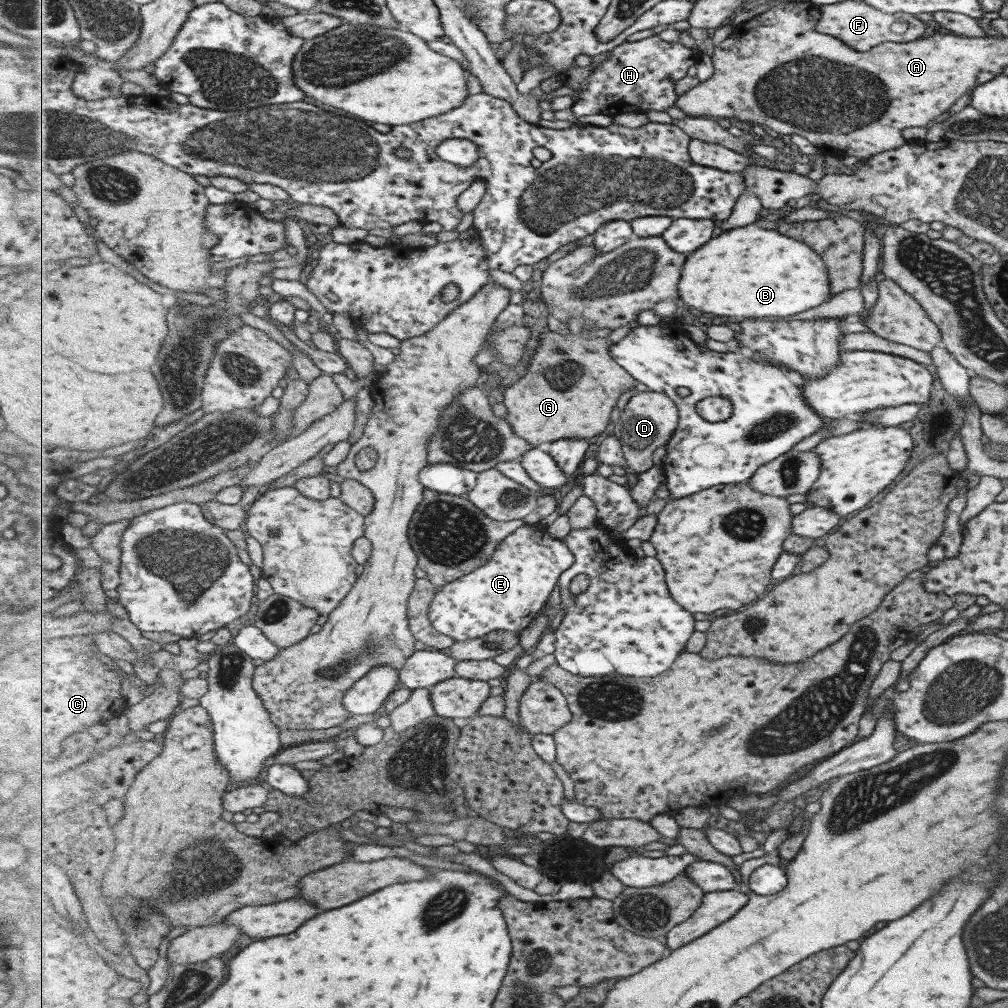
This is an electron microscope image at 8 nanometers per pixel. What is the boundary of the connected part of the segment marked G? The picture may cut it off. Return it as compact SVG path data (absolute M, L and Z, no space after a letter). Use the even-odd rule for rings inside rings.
M539 334L538 347L527 373L504 391L506 419L519 437L544 448L563 438L593 440L611 422L618 401L637 386L638 380L610 353L609 338Z

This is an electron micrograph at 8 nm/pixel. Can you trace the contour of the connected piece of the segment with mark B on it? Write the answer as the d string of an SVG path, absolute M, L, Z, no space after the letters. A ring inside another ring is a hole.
M755 224L718 233L703 250L689 256L679 286L679 297L687 304L709 314L739 319L795 316L832 297L826 264L813 248Z

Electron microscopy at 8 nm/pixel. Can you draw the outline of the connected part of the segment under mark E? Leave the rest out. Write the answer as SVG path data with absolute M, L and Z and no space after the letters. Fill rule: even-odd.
M538 522L534 524L531 528L529 524L523 524L521 528L518 528L510 537L507 537L505 541L501 542L499 546L497 546L497 550L495 550L494 558L487 562L485 566L481 566L481 568L475 570L475 572L471 572L471 574L462 576L453 582L449 582L445 586L441 586L440 590L435 596L433 604L431 604L430 610L430 619L431 622L434 623L435 629L439 630L439 632L446 634L447 636L453 637L456 641L469 641L474 638L481 638L487 636L489 633L493 633L495 631L500 632L516 632L520 633L525 630L525 628L529 628L529 624L540 615L541 610L543 610L543 606L547 604L547 600L551 598L551 594L557 587L560 577L566 570L569 570L571 566L575 564L575 554L571 551L570 546L566 543L564 539L553 538L553 536L549 536L549 532L547 532L547 526L543 524L543 522Z

